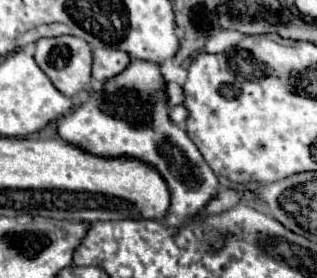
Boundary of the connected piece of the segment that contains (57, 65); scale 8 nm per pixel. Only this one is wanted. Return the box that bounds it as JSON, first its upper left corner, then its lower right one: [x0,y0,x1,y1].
[36,36,92,96]

